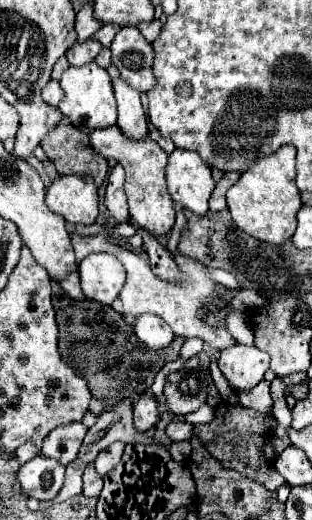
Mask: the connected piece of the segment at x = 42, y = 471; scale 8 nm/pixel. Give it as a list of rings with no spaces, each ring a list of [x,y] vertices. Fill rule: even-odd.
[[[36,455],[16,473],[22,491],[34,499],[54,499],[64,483],[64,465],[56,459]]]

